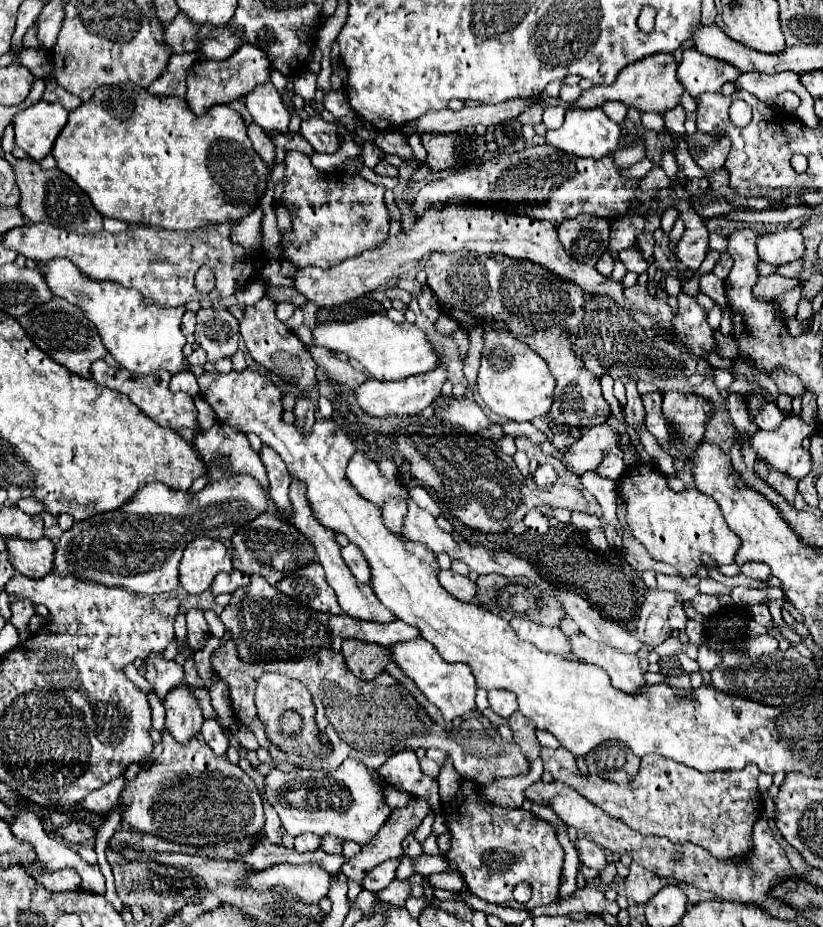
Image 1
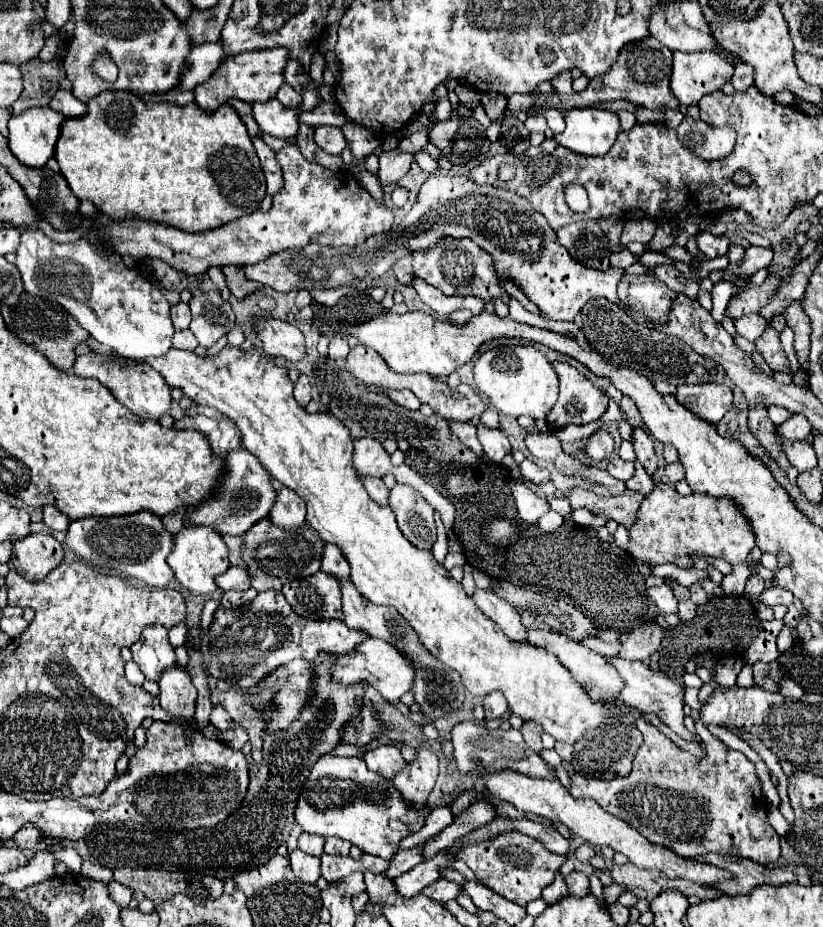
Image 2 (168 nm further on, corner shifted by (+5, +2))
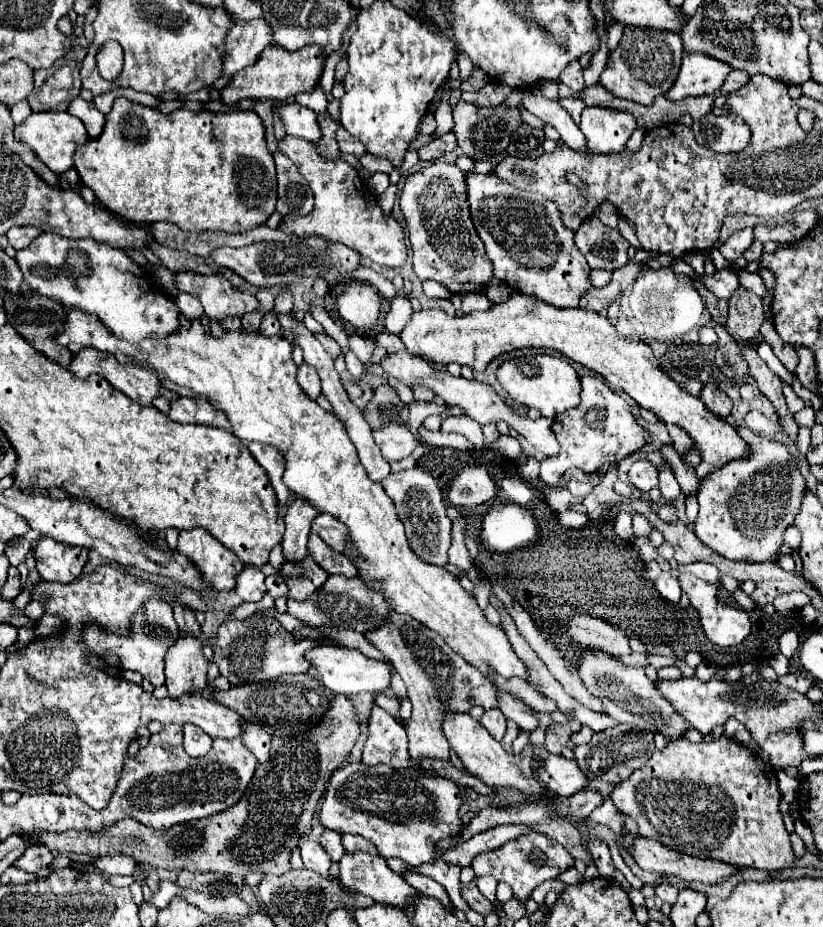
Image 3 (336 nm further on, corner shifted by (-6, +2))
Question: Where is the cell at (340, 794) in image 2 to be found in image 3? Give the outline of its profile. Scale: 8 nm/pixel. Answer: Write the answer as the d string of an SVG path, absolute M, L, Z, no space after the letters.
M352 763L332 773L326 799L320 807L320 821L326 829L338 833L356 833L370 839L382 857L400 857L406 863L418 867L422 863L434 863L442 857L438 843L452 839L464 829L458 809L462 805L460 789L454 781L424 775L406 769L392 769L388 765L368 767Z

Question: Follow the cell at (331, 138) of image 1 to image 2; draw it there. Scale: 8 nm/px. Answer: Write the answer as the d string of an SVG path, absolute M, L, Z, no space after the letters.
M319 125L319 127L315 127L315 135L313 135L313 139L315 139L315 143L317 143L323 151L333 153L333 155L341 153L341 151L345 149L345 145L347 145L345 135L343 135L343 131L341 131L339 127Z

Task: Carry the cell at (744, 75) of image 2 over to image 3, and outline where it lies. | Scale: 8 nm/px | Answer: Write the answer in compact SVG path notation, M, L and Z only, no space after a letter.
M730 71L728 77L724 79L724 87L722 89L726 93L730 93L730 91L736 91L742 85L746 85L746 81L748 81L748 73L744 73L744 71Z

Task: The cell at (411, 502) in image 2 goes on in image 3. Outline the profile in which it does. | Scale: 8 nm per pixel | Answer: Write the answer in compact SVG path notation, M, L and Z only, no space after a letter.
M420 467L406 469L400 473L390 473L382 481L384 491L396 505L396 513L400 521L404 523L408 543L412 551L422 559L428 561L430 565L446 565L448 563L448 547L450 547L450 527L452 521L446 515L446 505L442 497L442 489L438 487L436 479L422 471Z

